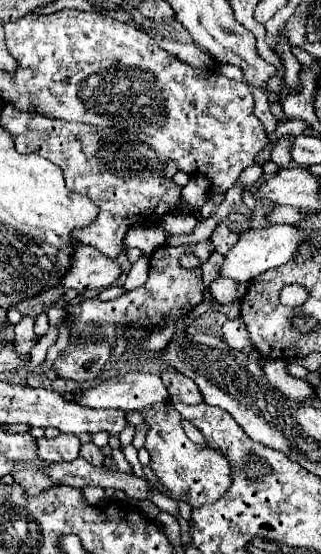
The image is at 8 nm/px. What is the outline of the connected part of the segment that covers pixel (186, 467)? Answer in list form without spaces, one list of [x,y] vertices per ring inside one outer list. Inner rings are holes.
[[[163,401],[151,409],[139,409],[139,413],[149,427],[145,449],[151,455],[151,469],[159,477],[161,485],[165,485],[167,493],[177,501],[187,501],[191,507],[215,503],[231,485],[231,467],[227,459],[211,447],[191,443],[181,427],[181,415],[171,407],[171,403]]]

